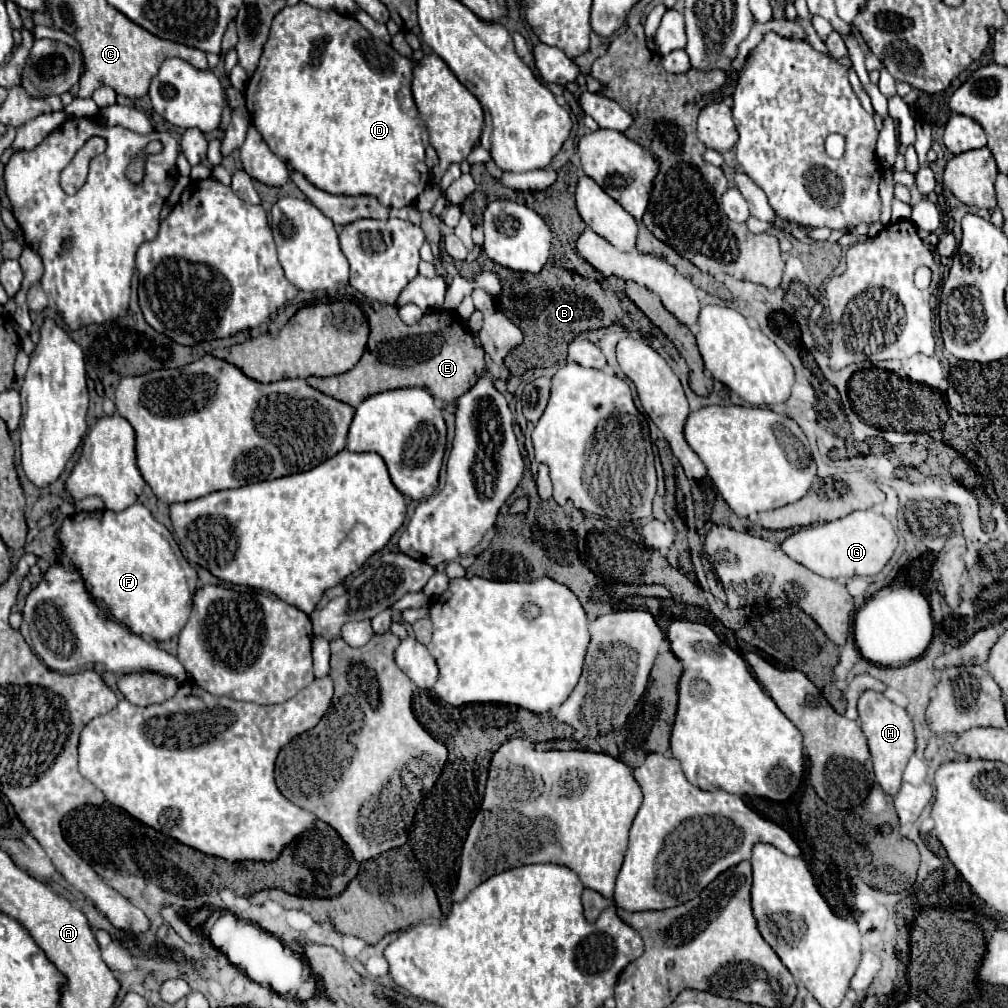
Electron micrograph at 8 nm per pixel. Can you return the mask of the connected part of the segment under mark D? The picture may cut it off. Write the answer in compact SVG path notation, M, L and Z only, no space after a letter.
M299 2L295 6L285 6L271 24L271 32L269 38L263 46L263 54L259 60L259 66L255 70L255 74L251 76L247 88L245 88L245 98L247 98L247 110L253 118L255 128L261 132L263 140L267 142L267 146L271 148L271 152L283 160L287 160L287 164L291 168L295 168L297 172L301 172L307 180L311 180L311 184L315 184L317 188L323 188L325 192L331 194L351 194L351 196L359 196L359 194L369 194L379 198L381 204L387 204L391 208L403 208L403 206L411 206L415 204L417 196L429 186L431 182L431 174L429 168L425 164L425 144L423 144L423 120L417 112L417 106L413 102L413 94L411 94L411 70L413 70L413 62L407 56L401 56L391 44L383 42L379 38L377 40L353 18L353 16L343 16L335 10L319 10L313 8L305 2Z

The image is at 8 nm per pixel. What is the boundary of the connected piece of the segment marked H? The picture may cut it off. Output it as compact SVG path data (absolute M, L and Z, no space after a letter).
M865 690L859 698L859 724L863 728L863 734L871 750L875 780L889 796L895 796L895 792L901 786L901 774L907 766L907 760L915 752L915 736L913 736L911 718L905 708L893 704L881 692Z

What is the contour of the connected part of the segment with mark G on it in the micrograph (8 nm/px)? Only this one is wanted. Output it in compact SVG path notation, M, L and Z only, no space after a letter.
M855 510L839 520L803 526L781 544L783 552L811 572L825 578L873 576L889 562L897 548L897 534L891 522L873 510Z

